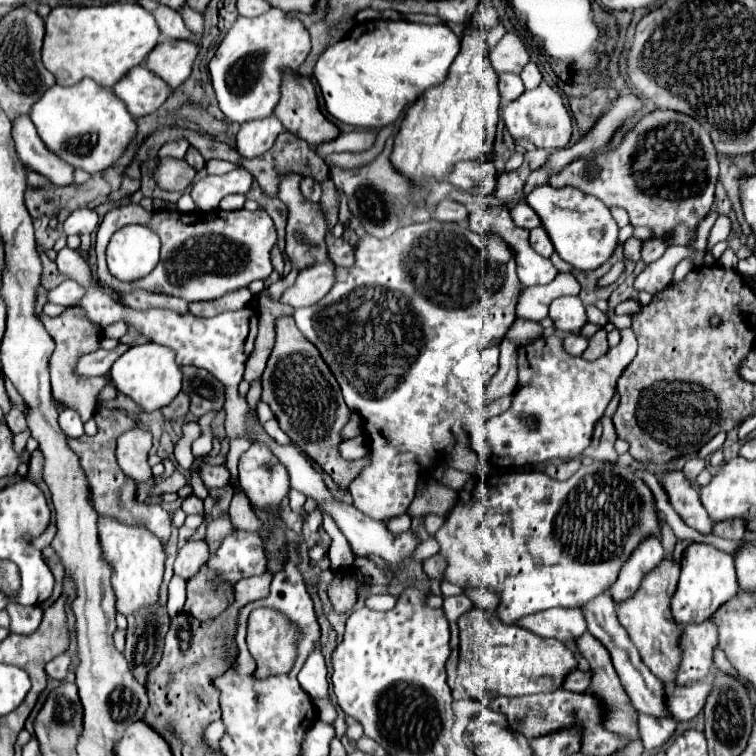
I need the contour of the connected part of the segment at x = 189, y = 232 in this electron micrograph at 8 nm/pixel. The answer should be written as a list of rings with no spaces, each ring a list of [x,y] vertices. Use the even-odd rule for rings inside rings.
[[[128,204],[112,208],[102,224],[98,226],[96,236],[96,254],[98,254],[98,280],[106,282],[118,292],[130,292],[144,288],[150,292],[162,292],[170,296],[180,296],[188,302],[216,300],[226,292],[240,290],[254,280],[266,280],[272,274],[270,250],[276,244],[276,228],[272,218],[264,208],[250,212],[246,208],[234,212],[178,212],[178,210],[144,210],[140,204]],[[128,224],[146,224],[162,238],[162,258],[158,266],[140,280],[122,282],[114,278],[106,268],[106,246],[110,236]]]

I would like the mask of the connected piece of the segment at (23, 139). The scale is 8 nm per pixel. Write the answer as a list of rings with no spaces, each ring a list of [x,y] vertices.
[[[20,116],[14,122],[12,138],[16,142],[16,152],[18,152],[20,160],[28,168],[40,172],[56,186],[70,186],[74,182],[76,168],[72,168],[72,164],[66,164],[64,160],[60,160],[60,156],[56,156],[54,152],[50,152],[44,146],[44,142],[40,140],[40,136],[28,116]]]

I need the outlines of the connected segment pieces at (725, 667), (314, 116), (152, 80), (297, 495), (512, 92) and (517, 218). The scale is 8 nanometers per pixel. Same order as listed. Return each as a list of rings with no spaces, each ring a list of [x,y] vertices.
[[[718,646],[714,649],[714,658],[713,665],[716,669],[724,672],[725,674],[732,674],[732,676],[738,676],[736,670],[732,667],[724,653],[721,653],[721,650]]]
[[[282,70],[282,88],[280,88],[280,92],[282,92],[282,98],[280,98],[280,104],[276,106],[276,116],[280,118],[280,122],[284,124],[284,128],[288,132],[292,132],[298,138],[306,140],[310,146],[334,140],[340,134],[340,130],[328,118],[324,118],[324,114],[320,112],[316,90],[314,90],[312,82],[294,76],[290,70]]]
[[[136,66],[114,86],[114,94],[126,104],[132,116],[148,116],[156,112],[172,94],[170,84],[150,72],[146,66]]]
[[[290,490],[288,498],[290,498],[290,508],[292,508],[296,514],[300,514],[300,516],[308,516],[308,514],[306,514],[306,510],[304,510],[306,496],[304,496],[302,492],[298,492],[298,490]]]
[[[500,74],[500,78],[498,78],[498,90],[500,90],[502,102],[508,104],[512,100],[518,100],[524,94],[524,84],[522,84],[520,76]]]
[[[526,202],[516,204],[516,206],[510,210],[510,214],[512,214],[512,220],[516,222],[516,226],[520,226],[520,228],[532,230],[532,228],[536,228],[536,226],[540,224],[540,218],[536,216],[536,212],[534,212],[532,208],[528,208]]]

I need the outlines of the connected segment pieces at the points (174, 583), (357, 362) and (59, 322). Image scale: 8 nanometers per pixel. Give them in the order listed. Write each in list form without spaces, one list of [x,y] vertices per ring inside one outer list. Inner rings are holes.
[[[172,576],[168,586],[168,612],[170,616],[176,616],[182,612],[186,602],[186,580],[180,580],[180,576]]]
[[[428,220],[424,224],[410,224],[404,226],[400,230],[396,230],[390,238],[386,240],[378,240],[374,236],[366,236],[364,240],[358,242],[356,246],[356,264],[352,268],[336,268],[336,284],[334,288],[316,304],[306,306],[306,308],[296,308],[294,310],[294,320],[298,324],[298,330],[320,350],[320,354],[324,356],[324,362],[332,368],[332,374],[336,376],[344,400],[348,404],[348,408],[356,410],[362,420],[364,420],[364,430],[366,430],[366,438],[368,438],[368,446],[370,446],[370,456],[372,456],[372,464],[366,466],[360,476],[350,484],[350,494],[354,498],[354,506],[360,508],[360,512],[364,512],[366,516],[372,516],[374,520],[390,520],[398,514],[404,514],[414,498],[416,492],[416,482],[422,470],[430,468],[432,464],[440,462],[444,458],[444,448],[450,444],[450,426],[460,423],[460,418],[467,411],[468,402],[484,401],[484,378],[482,378],[482,368],[484,364],[477,364],[477,385],[472,387],[467,383],[448,382],[446,376],[450,372],[450,366],[456,364],[458,358],[462,358],[462,352],[470,352],[470,346],[474,348],[486,348],[486,346],[498,346],[504,338],[504,334],[508,332],[508,328],[514,324],[516,320],[516,304],[518,298],[524,290],[524,286],[520,284],[518,276],[516,276],[516,260],[514,256],[510,256],[510,260],[506,260],[506,264],[498,264],[492,262],[488,256],[488,238],[472,232],[470,228],[464,228],[460,224],[448,224],[448,222],[438,222],[438,220]]]
[[[66,308],[64,314],[50,318],[46,314],[40,314],[40,322],[44,324],[44,328],[48,330],[48,334],[54,338],[56,348],[52,352],[50,358],[50,380],[52,380],[52,394],[54,398],[64,404],[66,408],[72,408],[80,414],[82,422],[86,422],[94,410],[96,410],[96,398],[100,394],[100,390],[106,386],[106,378],[72,378],[72,362],[78,362],[80,356],[98,350],[98,342],[102,338],[102,330],[92,326],[84,312],[80,308]]]

